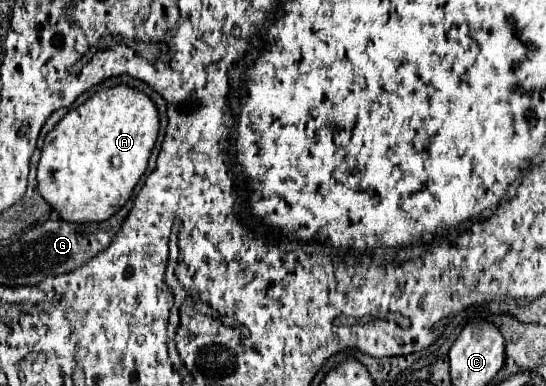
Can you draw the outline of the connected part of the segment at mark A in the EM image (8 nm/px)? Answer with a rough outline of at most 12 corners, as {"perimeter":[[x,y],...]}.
{"perimeter":[[102,88],[46,136],[38,190],[104,222],[158,140],[156,104]]}

